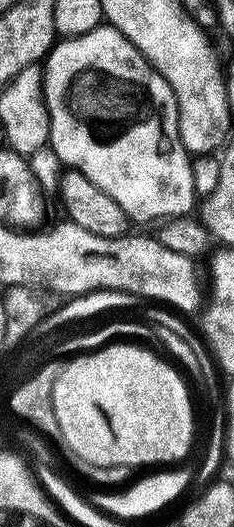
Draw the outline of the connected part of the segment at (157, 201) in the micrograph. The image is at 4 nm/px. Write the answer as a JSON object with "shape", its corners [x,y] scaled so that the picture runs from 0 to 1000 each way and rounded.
{"shape":[[[423,49],[355,68],[252,74],[188,114],[179,175],[197,180],[214,226],[214,283],[286,321],[359,330],[376,345],[496,381],[560,419],[714,421],[808,412],[825,395],[833,400],[821,296],[769,269],[761,203],[735,163],[718,163],[547,70],[466,49]]]}

